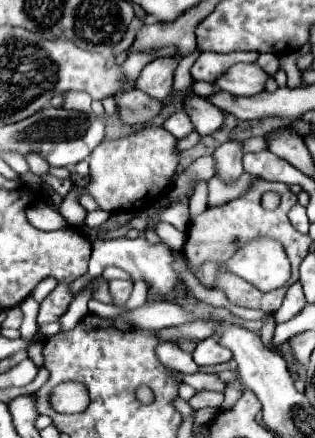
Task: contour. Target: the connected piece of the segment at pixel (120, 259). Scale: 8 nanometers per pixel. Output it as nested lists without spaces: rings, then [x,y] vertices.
[[[118,237],[118,239],[96,239],[92,243],[92,259],[90,259],[90,269],[86,273],[86,277],[80,277],[78,281],[74,281],[70,287],[74,293],[78,293],[90,279],[94,277],[100,277],[102,271],[110,265],[114,267],[120,267],[124,271],[128,271],[132,275],[132,279],[146,279],[150,283],[150,297],[158,297],[158,295],[164,295],[164,297],[170,297],[172,293],[172,287],[176,281],[180,281],[180,277],[174,273],[172,269],[172,253],[170,249],[164,245],[164,243],[151,244],[144,237],[138,237],[136,239],[130,239],[130,237]]]

